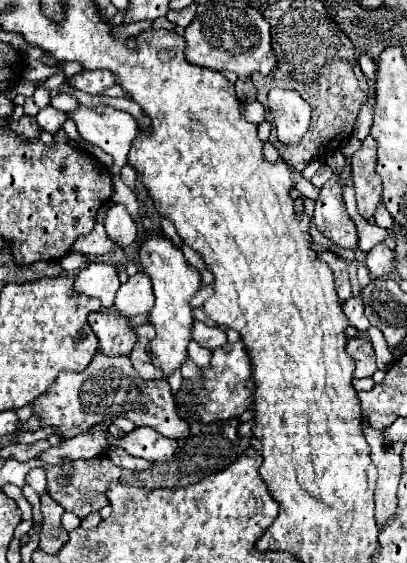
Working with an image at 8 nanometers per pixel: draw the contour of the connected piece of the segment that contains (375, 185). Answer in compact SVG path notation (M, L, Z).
M367 135L361 143L361 147L351 157L353 167L353 185L355 185L355 197L361 217L371 219L375 215L375 209L381 203L381 177L375 171L375 155L377 155L377 141Z

